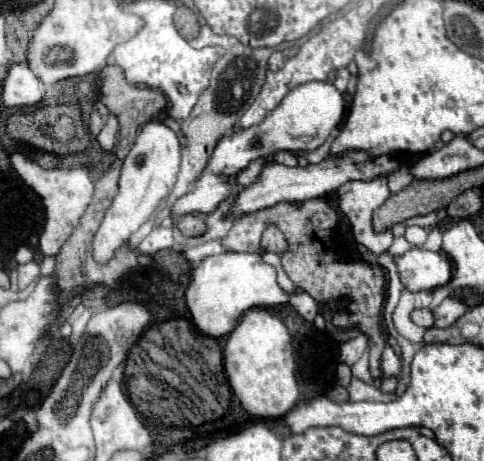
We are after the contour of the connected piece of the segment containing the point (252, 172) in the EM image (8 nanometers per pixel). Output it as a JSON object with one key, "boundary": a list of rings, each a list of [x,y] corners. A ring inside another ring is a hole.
{"boundary":[[[254,161],[254,163],[250,163],[250,167],[248,167],[246,171],[242,171],[242,175],[238,177],[238,183],[244,185],[244,187],[256,183],[258,177],[260,177],[260,173],[262,173],[262,165],[264,165],[262,161]]]}

